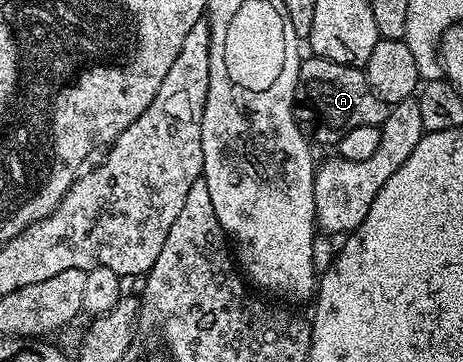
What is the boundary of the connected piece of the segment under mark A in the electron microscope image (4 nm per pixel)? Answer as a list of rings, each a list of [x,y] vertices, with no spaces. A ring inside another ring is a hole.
[[[309,57],[301,64],[303,103],[313,110],[313,123],[317,126],[317,139],[321,143],[340,144],[342,135],[359,129],[359,125],[380,127],[389,116],[390,104],[386,103],[369,84],[369,76],[360,66],[348,67],[330,59]]]

